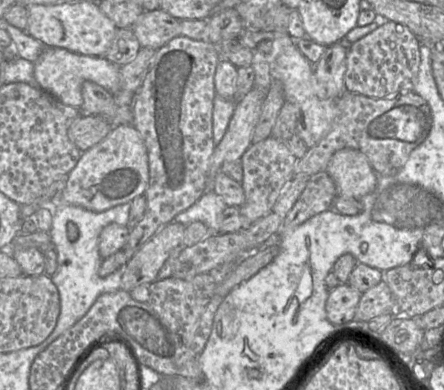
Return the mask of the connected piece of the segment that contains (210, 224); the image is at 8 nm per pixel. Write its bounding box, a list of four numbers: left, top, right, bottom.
[173,189,227,233]

